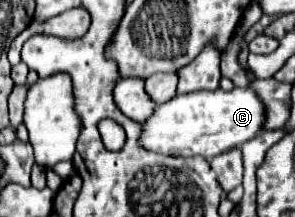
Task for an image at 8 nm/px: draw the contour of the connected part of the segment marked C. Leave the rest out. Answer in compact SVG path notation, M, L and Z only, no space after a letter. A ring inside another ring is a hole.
M234 86L230 92L214 90L214 92L192 92L184 96L174 96L170 102L160 104L144 122L144 134L140 142L144 148L168 156L202 156L206 160L228 152L232 148L242 146L252 140L266 122L266 106L258 98L258 94L246 86Z

